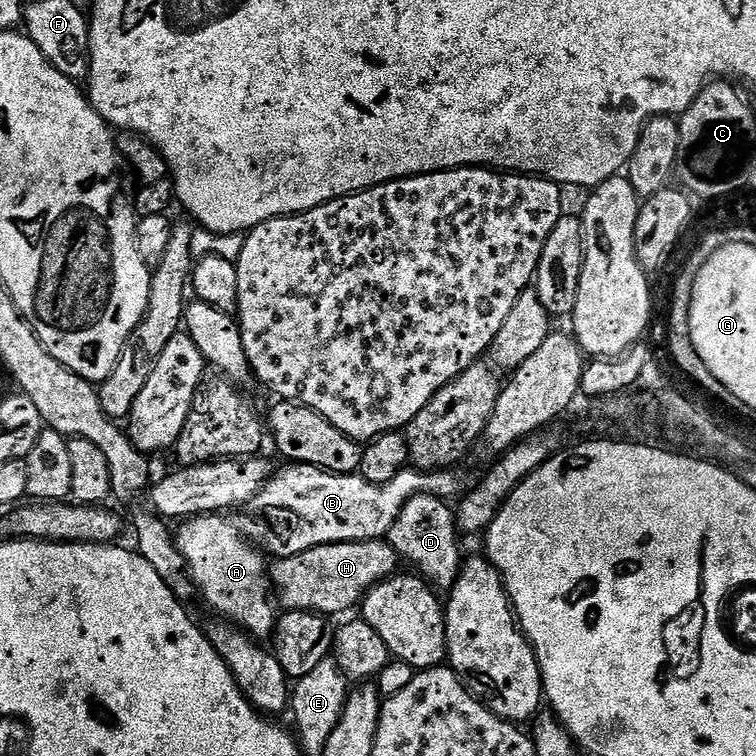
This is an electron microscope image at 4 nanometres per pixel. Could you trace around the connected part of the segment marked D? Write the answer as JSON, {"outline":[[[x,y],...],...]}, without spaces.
{"outline":[[[415,496],[398,514],[394,526],[390,526],[386,537],[388,544],[395,550],[397,557],[408,564],[413,564],[421,580],[428,581],[433,589],[451,590],[460,573],[462,555],[458,520],[450,509],[449,501],[439,500],[436,496]]]}

